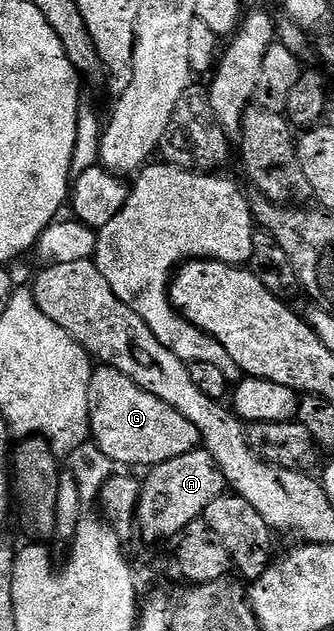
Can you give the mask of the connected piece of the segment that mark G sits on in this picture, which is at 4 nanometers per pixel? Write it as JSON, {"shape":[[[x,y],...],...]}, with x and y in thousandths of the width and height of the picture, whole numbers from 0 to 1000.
{"shape":[[[302,578],[278,588],[266,628],[266,685],[302,718],[362,740],[467,740],[536,721],[560,721],[560,715],[602,705],[602,691],[572,664],[536,658],[524,645],[452,626],[452,620],[428,620],[416,607],[380,601],[368,588],[335,585],[326,578]]]}

